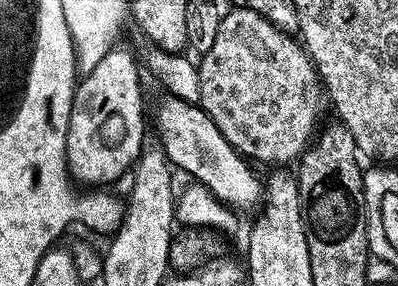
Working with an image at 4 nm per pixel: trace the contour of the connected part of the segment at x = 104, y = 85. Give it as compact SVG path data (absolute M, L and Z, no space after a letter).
M111 49L107 57L97 61L90 66L91 74L78 82L75 91L71 127L67 131L67 163L76 178L92 181L95 187L105 187L105 179L118 182L118 177L134 166L145 148L143 93L139 90L139 69L129 50Z

